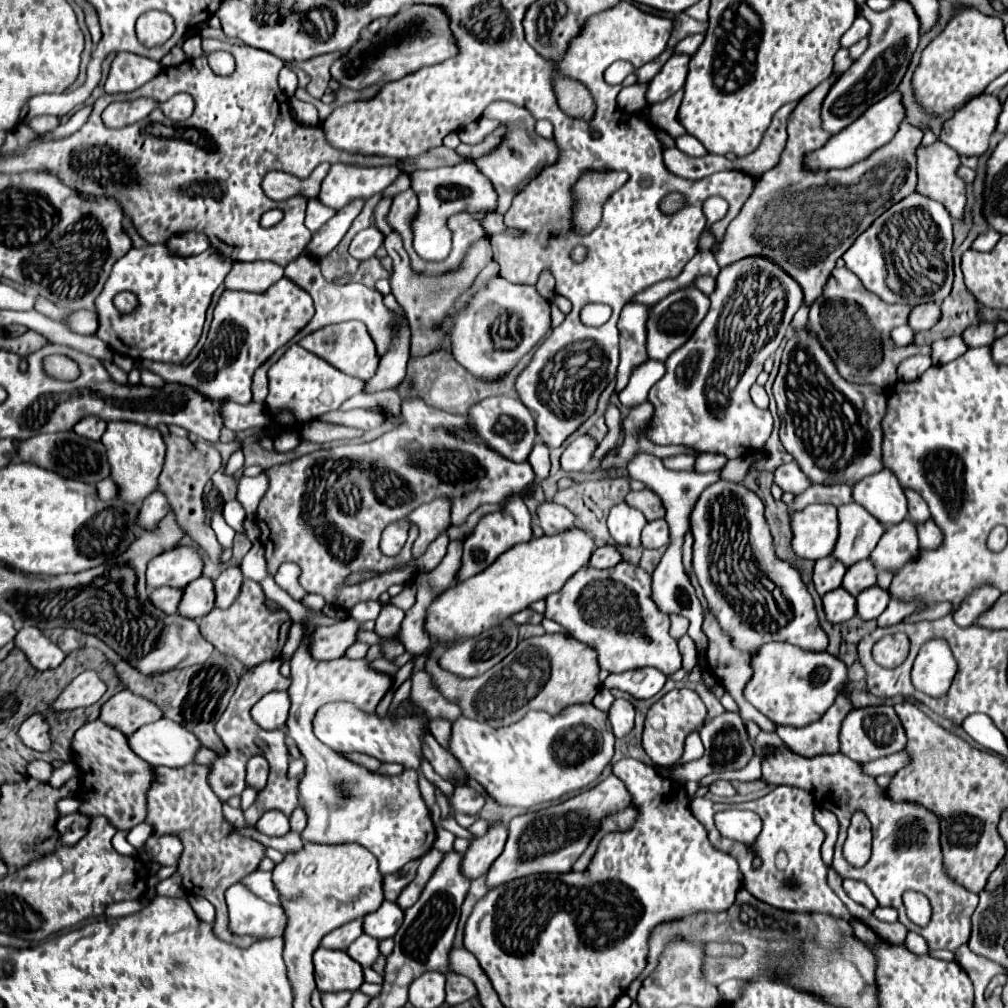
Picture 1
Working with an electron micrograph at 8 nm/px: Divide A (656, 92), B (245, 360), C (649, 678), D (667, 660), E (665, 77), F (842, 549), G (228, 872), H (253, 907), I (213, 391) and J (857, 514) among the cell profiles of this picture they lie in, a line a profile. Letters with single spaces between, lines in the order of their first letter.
A E
B I
C
D
F J
G
H

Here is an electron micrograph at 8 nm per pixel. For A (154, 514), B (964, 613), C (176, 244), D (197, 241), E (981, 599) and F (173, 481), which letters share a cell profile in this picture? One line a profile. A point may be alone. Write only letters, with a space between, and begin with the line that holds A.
A
B E
C D
F

